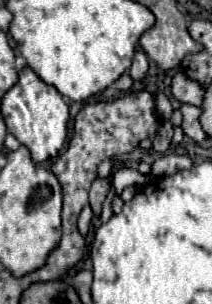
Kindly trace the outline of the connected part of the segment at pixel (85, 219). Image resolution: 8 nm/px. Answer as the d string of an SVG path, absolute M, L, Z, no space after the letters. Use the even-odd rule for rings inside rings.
M86 205L85 209L81 211L81 215L79 215L79 231L81 231L83 237L87 237L87 233L89 233L89 225L91 225L91 217L93 216L92 209L89 205Z

